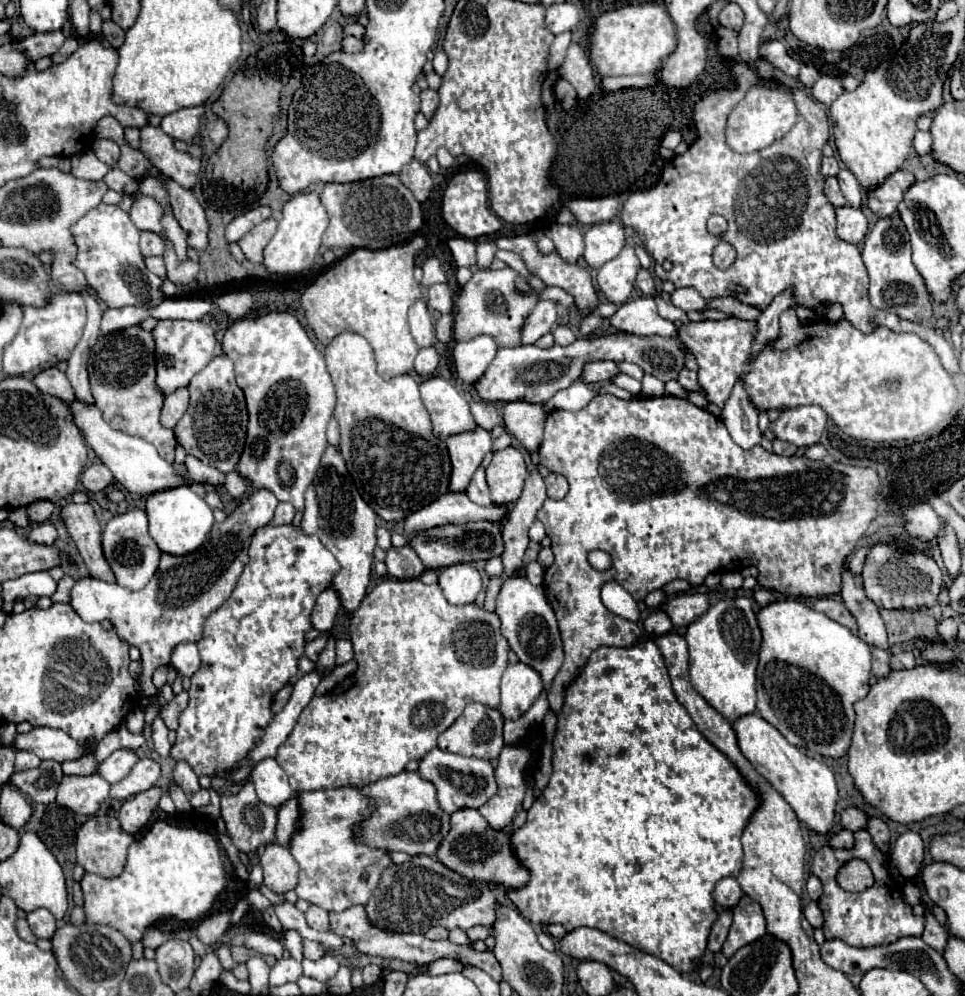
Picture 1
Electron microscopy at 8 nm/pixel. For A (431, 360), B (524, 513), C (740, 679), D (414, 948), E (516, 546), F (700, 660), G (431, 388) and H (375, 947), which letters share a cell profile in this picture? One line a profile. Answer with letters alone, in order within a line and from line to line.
A
B E
C F
D H
G

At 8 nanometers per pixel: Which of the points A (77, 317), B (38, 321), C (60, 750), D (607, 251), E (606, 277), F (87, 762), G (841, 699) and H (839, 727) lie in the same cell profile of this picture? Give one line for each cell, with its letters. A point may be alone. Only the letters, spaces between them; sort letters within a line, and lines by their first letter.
A B
C
D
E
F
G H

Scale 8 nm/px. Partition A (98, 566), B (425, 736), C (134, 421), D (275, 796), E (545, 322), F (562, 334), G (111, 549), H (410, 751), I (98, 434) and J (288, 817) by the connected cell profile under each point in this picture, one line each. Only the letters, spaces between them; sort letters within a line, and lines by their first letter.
A
B H
C
D
E
F
G
I
J

